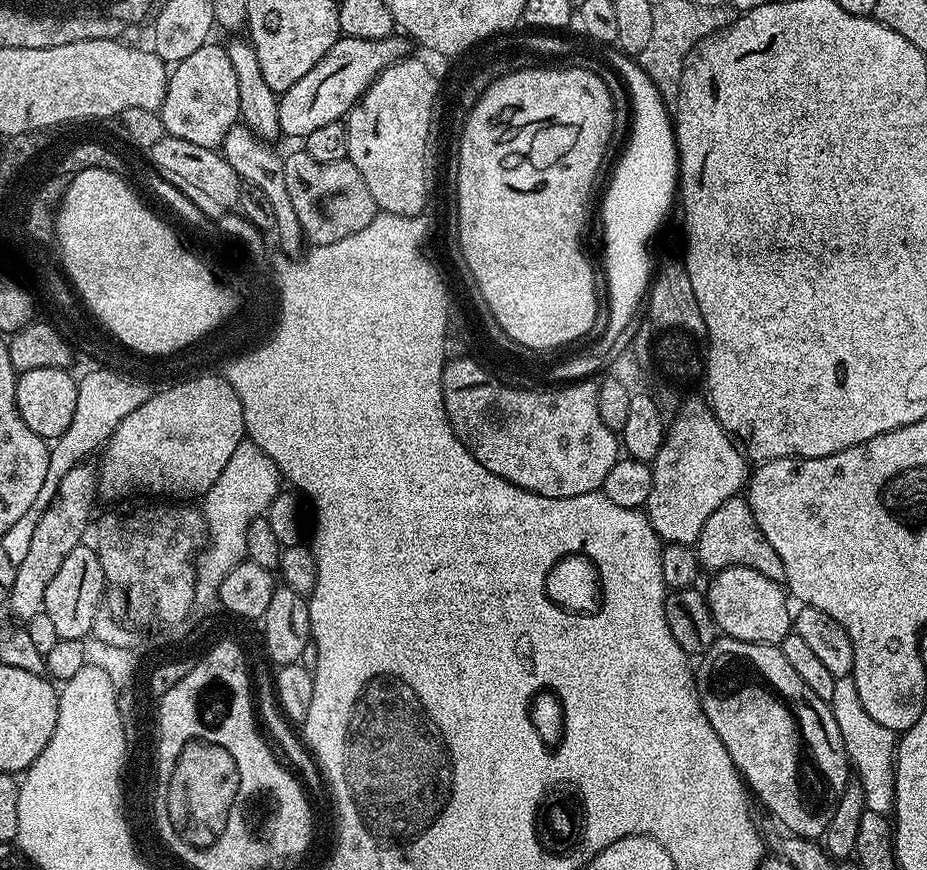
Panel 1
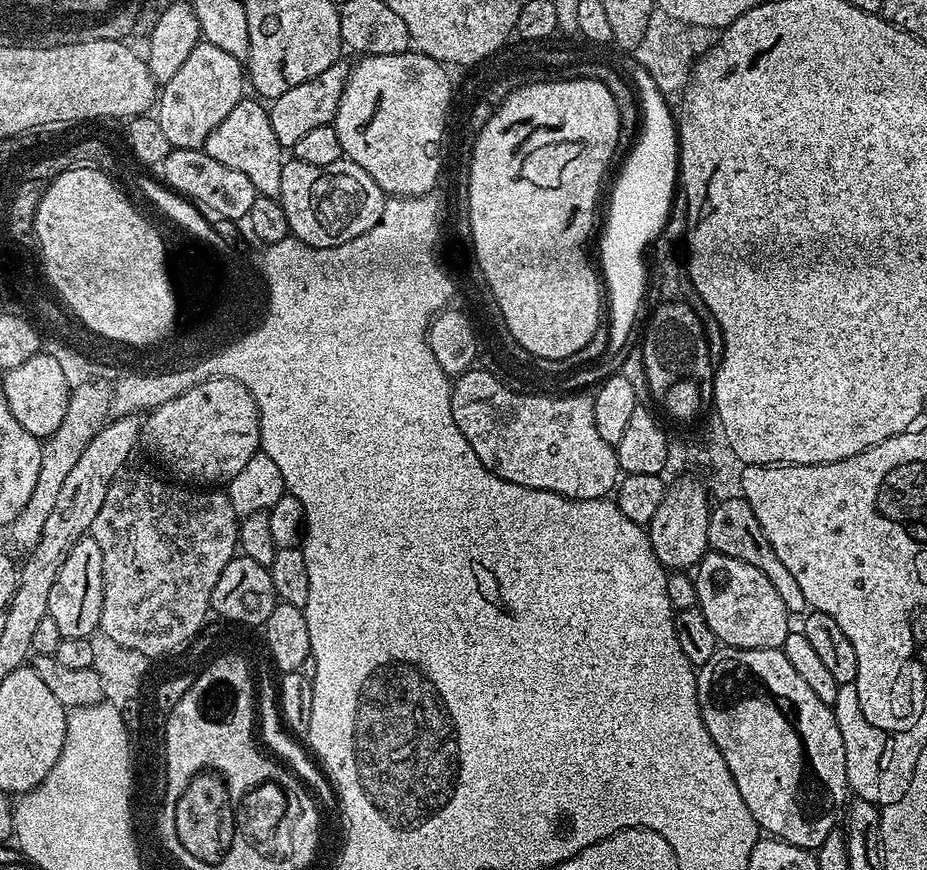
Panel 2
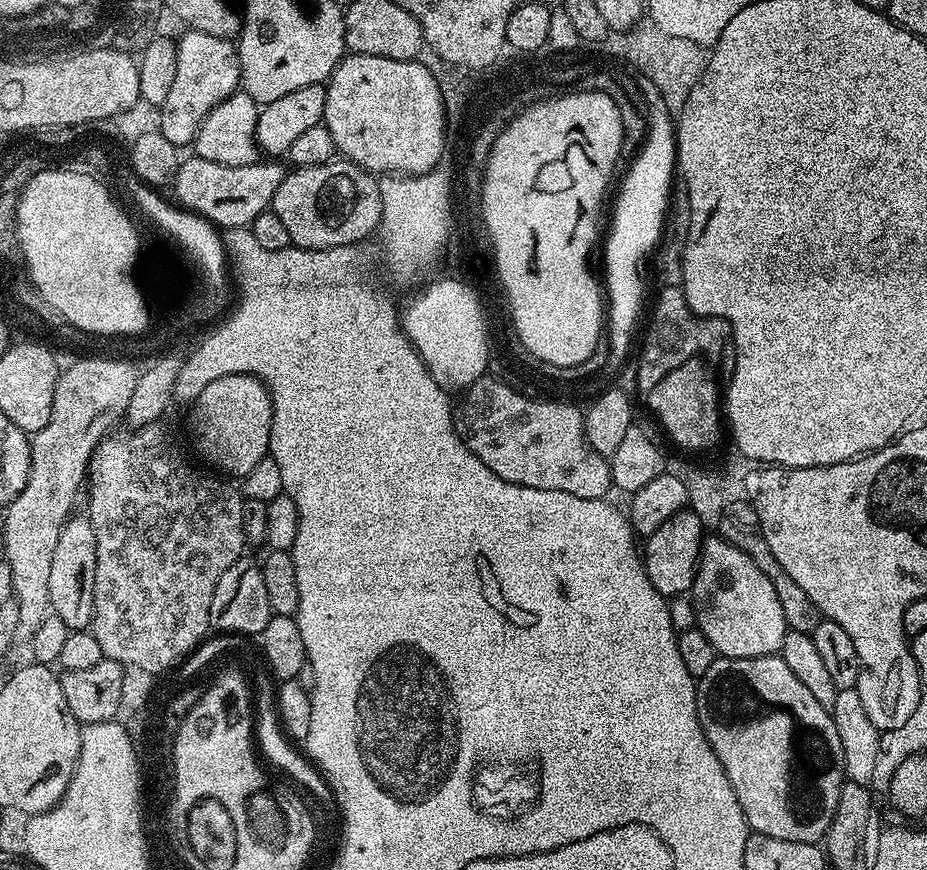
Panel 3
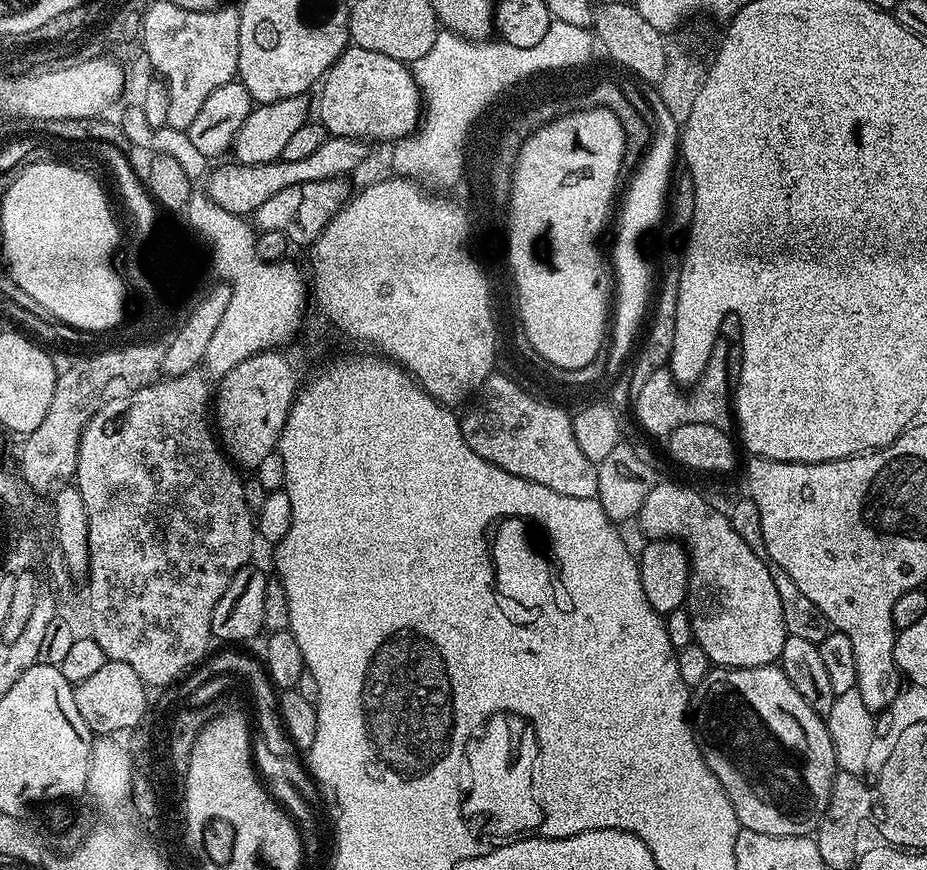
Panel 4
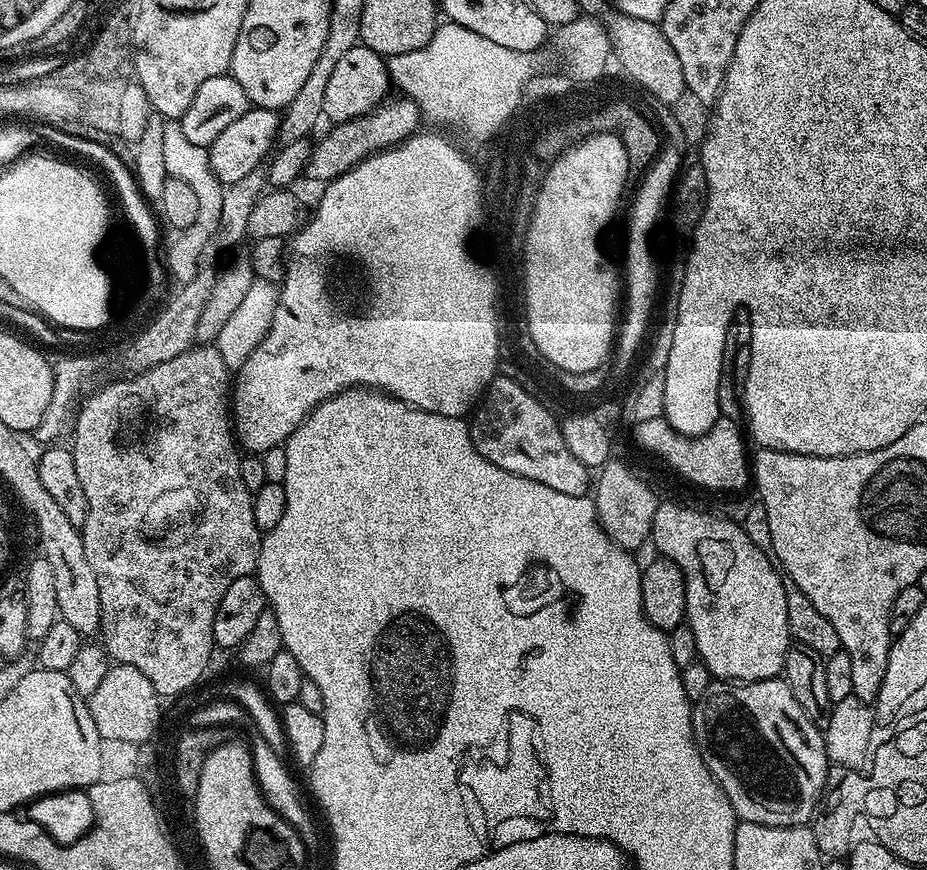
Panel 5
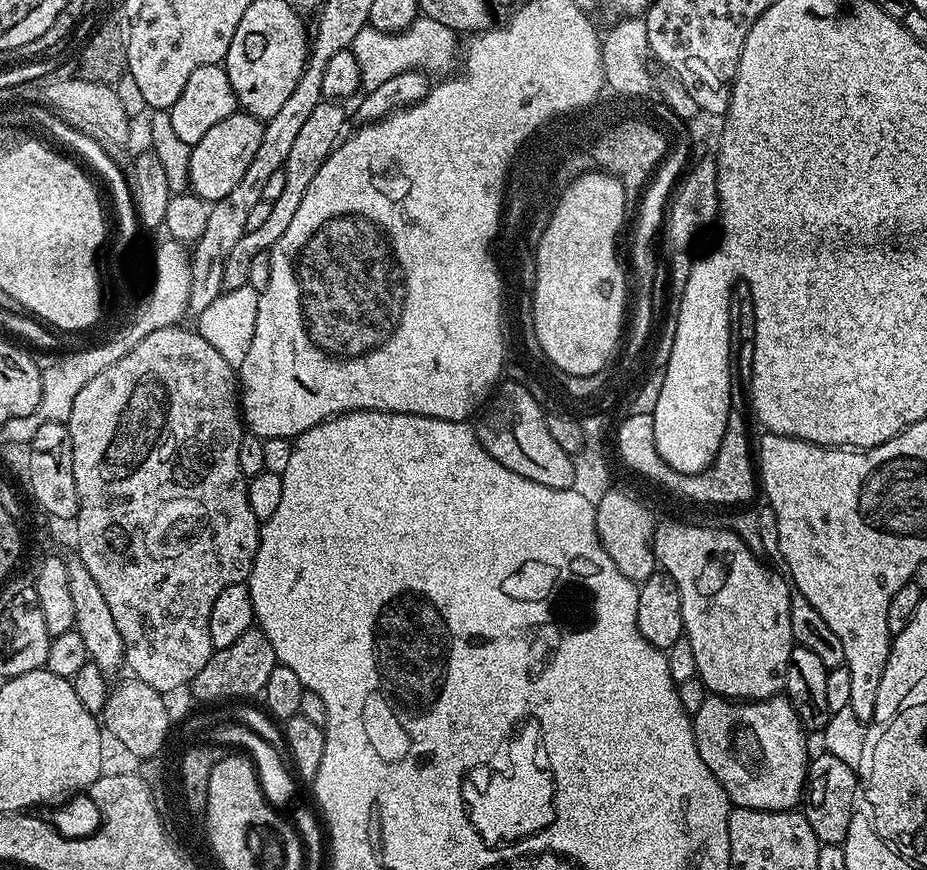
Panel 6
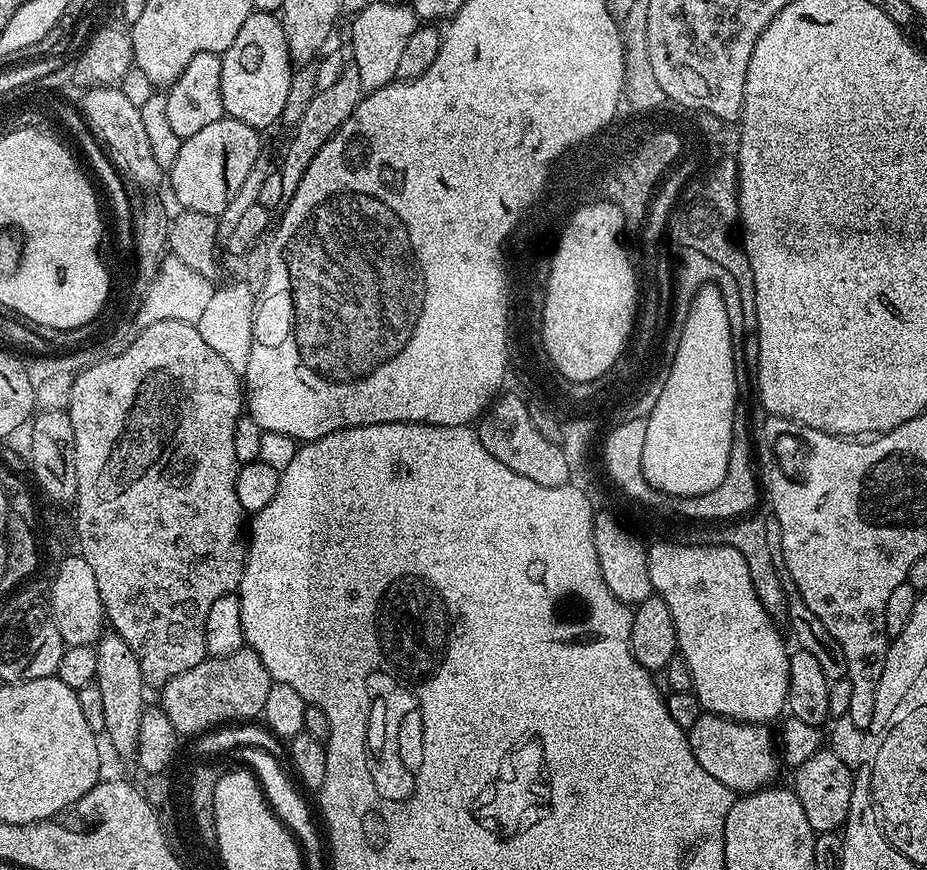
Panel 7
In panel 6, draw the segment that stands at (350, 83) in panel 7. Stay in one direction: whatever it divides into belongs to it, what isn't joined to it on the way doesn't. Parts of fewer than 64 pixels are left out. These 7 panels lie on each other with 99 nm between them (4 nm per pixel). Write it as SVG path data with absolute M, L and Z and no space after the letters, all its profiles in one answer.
M327 98L321 99L320 104L314 106L310 119L302 125L302 130L290 149L290 155L286 158L283 167L286 174L286 187L283 188L282 194L278 194L276 200L271 201L266 222L262 222L262 226L249 228L242 238L238 238L234 250L230 250L226 258L226 266L222 270L225 289L240 288L243 284L247 284L250 270L257 263L256 255L259 252L267 253L278 242L278 238L286 234L286 229L290 227L298 205L302 203L302 198L306 194L306 186L314 182L322 162L336 149L336 145L342 139L340 131L344 128L344 106L343 103L333 102Z

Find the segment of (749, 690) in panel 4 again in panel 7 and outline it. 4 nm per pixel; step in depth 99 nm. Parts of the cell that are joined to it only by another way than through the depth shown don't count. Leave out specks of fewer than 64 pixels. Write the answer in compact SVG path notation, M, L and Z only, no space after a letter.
M701 714L698 722L687 729L688 741L698 758L700 771L710 780L722 782L733 794L759 792L773 783L776 771L782 768L778 744L771 727L763 724L746 724L743 720L725 720L723 716Z

